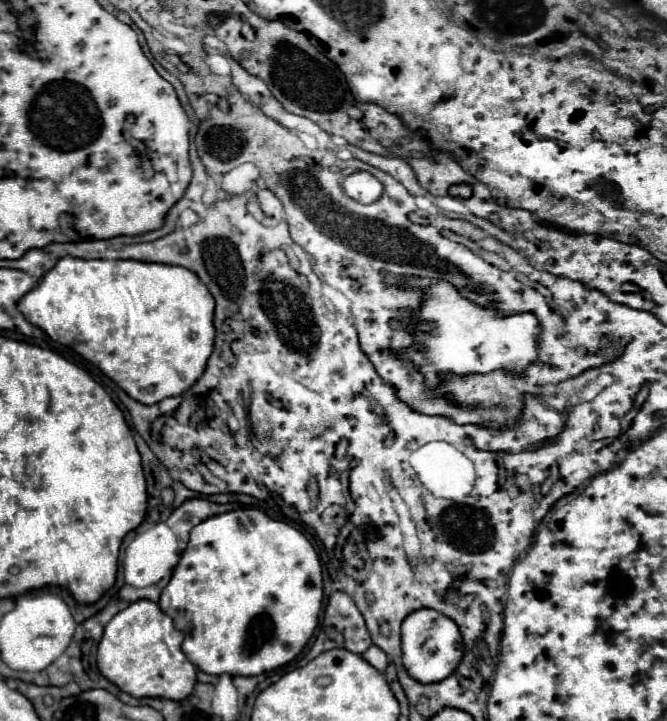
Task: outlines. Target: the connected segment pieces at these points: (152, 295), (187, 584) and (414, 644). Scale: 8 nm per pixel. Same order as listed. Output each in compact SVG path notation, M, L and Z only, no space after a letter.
M60 258L38 286L20 300L20 312L52 340L70 346L76 354L96 364L108 378L136 378L136 382L124 382L122 390L142 404L180 396L202 376L214 350L212 294L208 294L196 274L182 266L138 260Z
M238 508L238 510L230 510L218 516L212 516L204 522L200 522L200 526L192 528L190 540L186 550L182 552L182 558L168 582L168 586L162 590L160 596L160 608L172 616L176 628L180 628L182 632L190 628L190 638L184 638L182 642L182 652L186 654L186 658L198 666L202 672L206 674L230 674L230 676L258 676L262 672L274 670L295 660L297 656L304 650L304 646L308 644L308 640L312 638L316 626L318 626L318 612L321 611L324 599L322 568L316 556L316 550L312 546L306 535L296 529L293 525L286 521L274 520L268 518L262 510L258 508Z
M420 608L410 612L404 618L402 628L402 662L412 678L424 684L440 682L448 678L458 666L464 656L464 642L460 636L458 624L432 608Z

